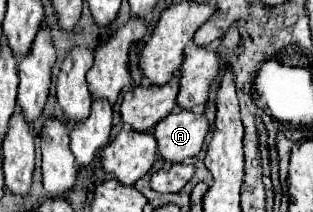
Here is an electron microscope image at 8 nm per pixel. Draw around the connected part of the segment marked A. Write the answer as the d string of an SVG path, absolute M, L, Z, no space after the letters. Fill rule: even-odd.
M174 110L164 120L160 120L152 134L158 142L158 156L164 162L184 162L194 158L206 138L208 120L202 112Z

